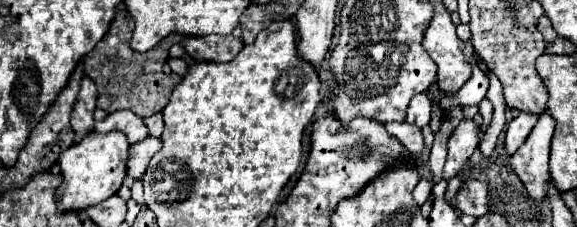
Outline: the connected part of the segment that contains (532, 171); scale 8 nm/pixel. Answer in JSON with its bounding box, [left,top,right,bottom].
[509,114,555,202]

